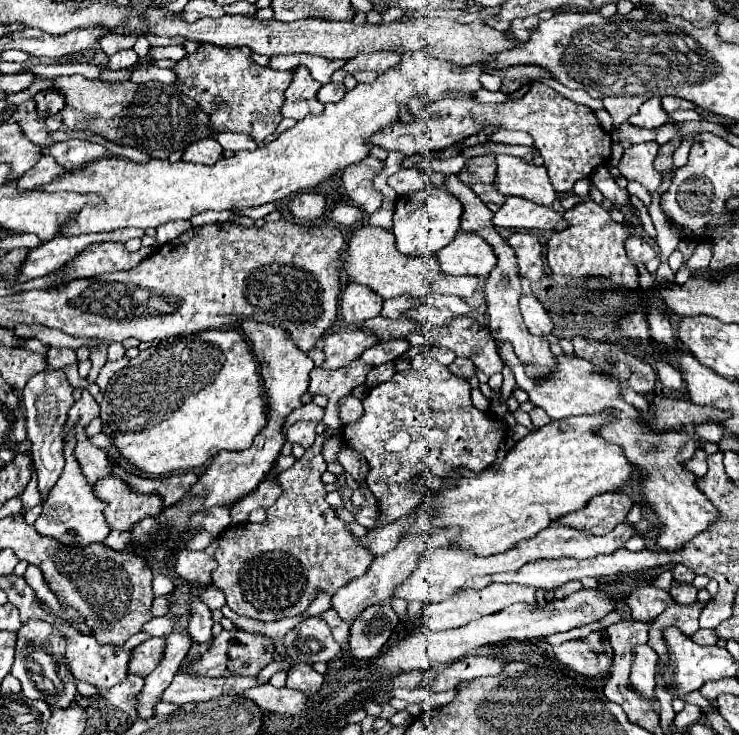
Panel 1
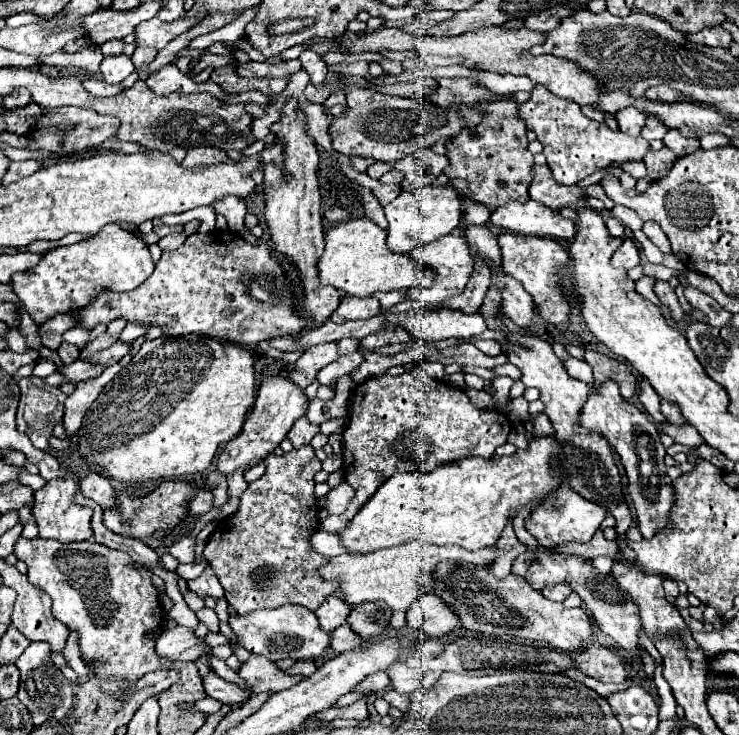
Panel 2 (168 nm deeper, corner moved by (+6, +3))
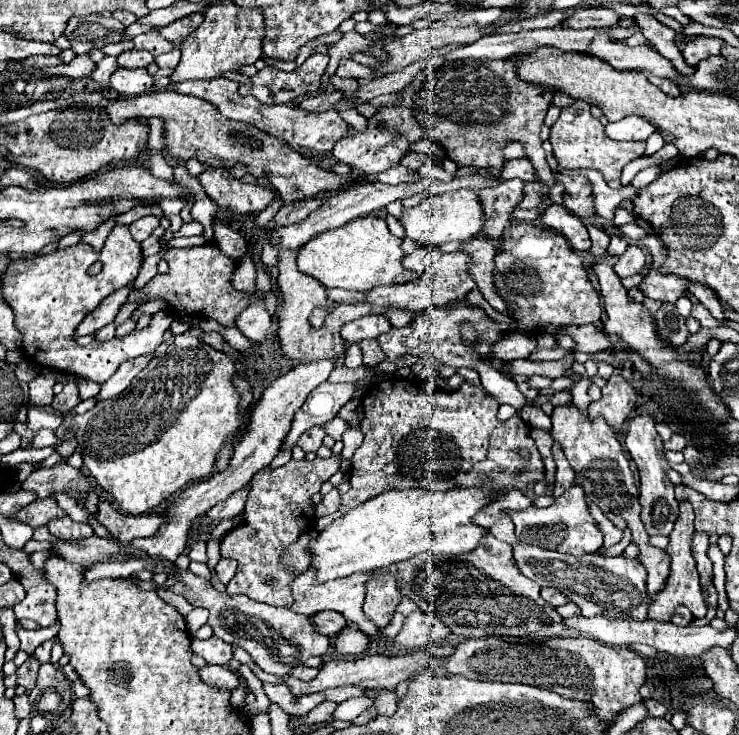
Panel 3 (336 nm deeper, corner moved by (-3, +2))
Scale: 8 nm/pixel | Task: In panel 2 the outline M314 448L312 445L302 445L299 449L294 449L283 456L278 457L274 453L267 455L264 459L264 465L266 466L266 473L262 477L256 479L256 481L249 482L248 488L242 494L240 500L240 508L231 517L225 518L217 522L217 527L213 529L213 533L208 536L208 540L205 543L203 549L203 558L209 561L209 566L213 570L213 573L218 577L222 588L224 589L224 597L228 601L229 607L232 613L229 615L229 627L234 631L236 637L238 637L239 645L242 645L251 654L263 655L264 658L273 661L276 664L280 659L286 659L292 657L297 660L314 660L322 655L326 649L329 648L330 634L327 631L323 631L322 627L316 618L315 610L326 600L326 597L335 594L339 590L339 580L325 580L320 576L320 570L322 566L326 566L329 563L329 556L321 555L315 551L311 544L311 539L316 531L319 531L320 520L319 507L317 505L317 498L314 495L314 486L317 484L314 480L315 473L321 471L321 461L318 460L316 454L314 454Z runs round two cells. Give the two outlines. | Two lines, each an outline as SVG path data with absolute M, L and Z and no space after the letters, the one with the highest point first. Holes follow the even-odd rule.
M307 444L280 457L274 453L267 455L264 459L266 473L256 481L249 482L238 511L217 522L217 527L208 536L203 558L209 561L209 566L222 584L232 613L248 615L252 611L278 609L286 604L315 611L326 597L339 590L339 580L325 580L320 576L321 567L329 563L330 557L315 551L311 544L313 535L321 528L319 507L314 495L314 486L317 484L314 477L317 471L321 471L321 461L314 451L312 445Z
M286 604L278 609L252 611L248 615L229 615L229 627L251 654L263 655L276 664L280 659L314 660L329 648L330 634L323 631L315 612L299 605Z

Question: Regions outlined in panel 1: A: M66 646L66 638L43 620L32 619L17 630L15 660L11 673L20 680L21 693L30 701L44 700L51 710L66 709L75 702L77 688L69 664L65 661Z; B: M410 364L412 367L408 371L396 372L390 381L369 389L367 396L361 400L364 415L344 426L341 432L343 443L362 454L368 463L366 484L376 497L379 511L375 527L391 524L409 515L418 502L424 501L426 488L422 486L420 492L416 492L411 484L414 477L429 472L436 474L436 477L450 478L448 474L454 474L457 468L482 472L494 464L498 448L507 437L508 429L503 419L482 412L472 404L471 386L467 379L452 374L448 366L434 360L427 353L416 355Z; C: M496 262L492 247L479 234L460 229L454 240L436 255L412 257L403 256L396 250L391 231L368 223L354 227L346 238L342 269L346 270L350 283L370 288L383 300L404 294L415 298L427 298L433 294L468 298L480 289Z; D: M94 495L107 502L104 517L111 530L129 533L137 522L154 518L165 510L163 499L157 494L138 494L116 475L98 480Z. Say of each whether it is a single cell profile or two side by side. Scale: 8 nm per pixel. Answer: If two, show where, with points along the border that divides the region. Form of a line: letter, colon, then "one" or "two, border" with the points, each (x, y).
A: one
B: one
C: two, border (436, 255), (439, 267), (445, 273), (472, 275), (480, 283)
D: one

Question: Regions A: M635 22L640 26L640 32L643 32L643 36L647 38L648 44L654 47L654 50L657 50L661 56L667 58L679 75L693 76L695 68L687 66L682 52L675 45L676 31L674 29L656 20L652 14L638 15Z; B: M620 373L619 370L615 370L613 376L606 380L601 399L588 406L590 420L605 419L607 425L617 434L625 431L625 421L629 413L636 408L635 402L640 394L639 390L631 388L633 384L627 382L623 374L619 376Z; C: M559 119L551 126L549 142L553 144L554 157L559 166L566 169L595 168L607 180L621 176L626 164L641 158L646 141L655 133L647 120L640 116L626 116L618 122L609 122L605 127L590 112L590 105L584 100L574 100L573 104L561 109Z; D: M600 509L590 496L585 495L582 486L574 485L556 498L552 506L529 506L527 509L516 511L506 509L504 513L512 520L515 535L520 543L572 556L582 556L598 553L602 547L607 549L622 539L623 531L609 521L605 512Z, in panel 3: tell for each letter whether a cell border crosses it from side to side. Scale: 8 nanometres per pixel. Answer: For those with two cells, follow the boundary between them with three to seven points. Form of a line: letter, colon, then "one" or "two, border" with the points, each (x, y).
A: one
B: one
C: two, border (604, 127), (603, 133), (610, 139), (645, 141)
D: two, border (586, 495), (584, 501), (589, 513), (601, 531), (603, 546)

